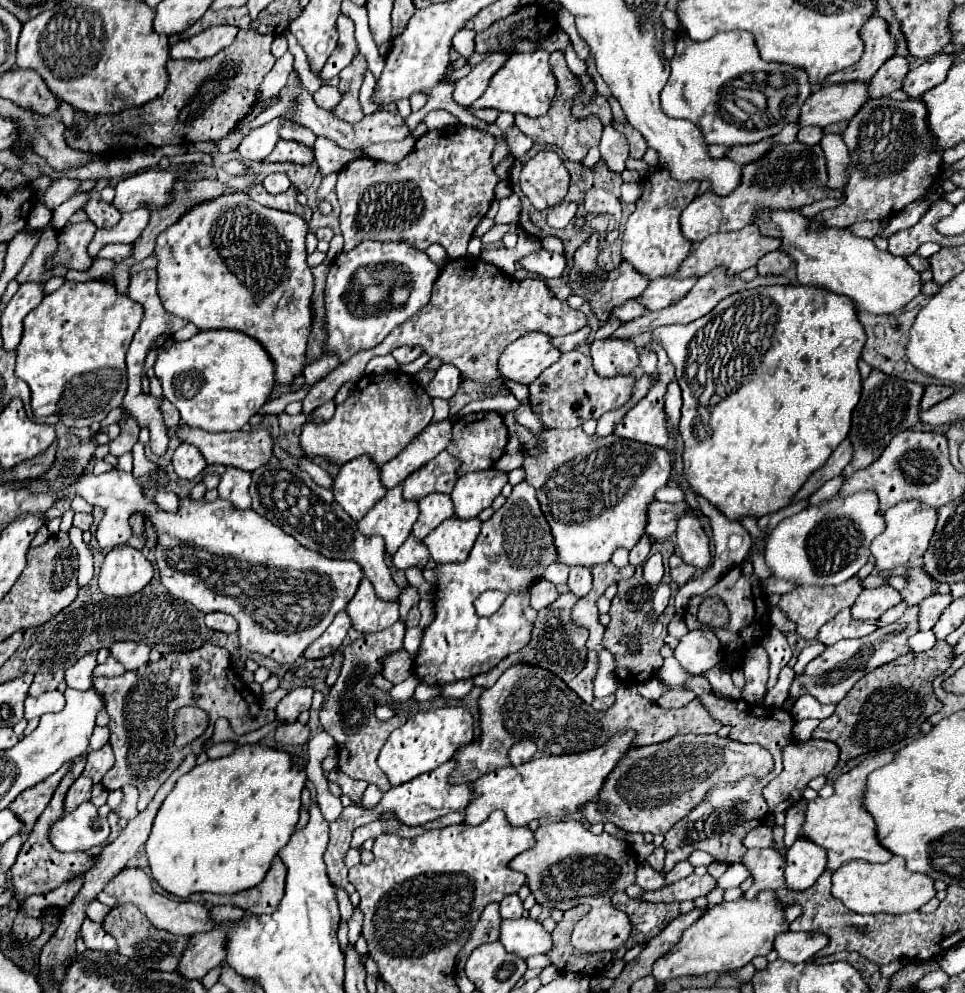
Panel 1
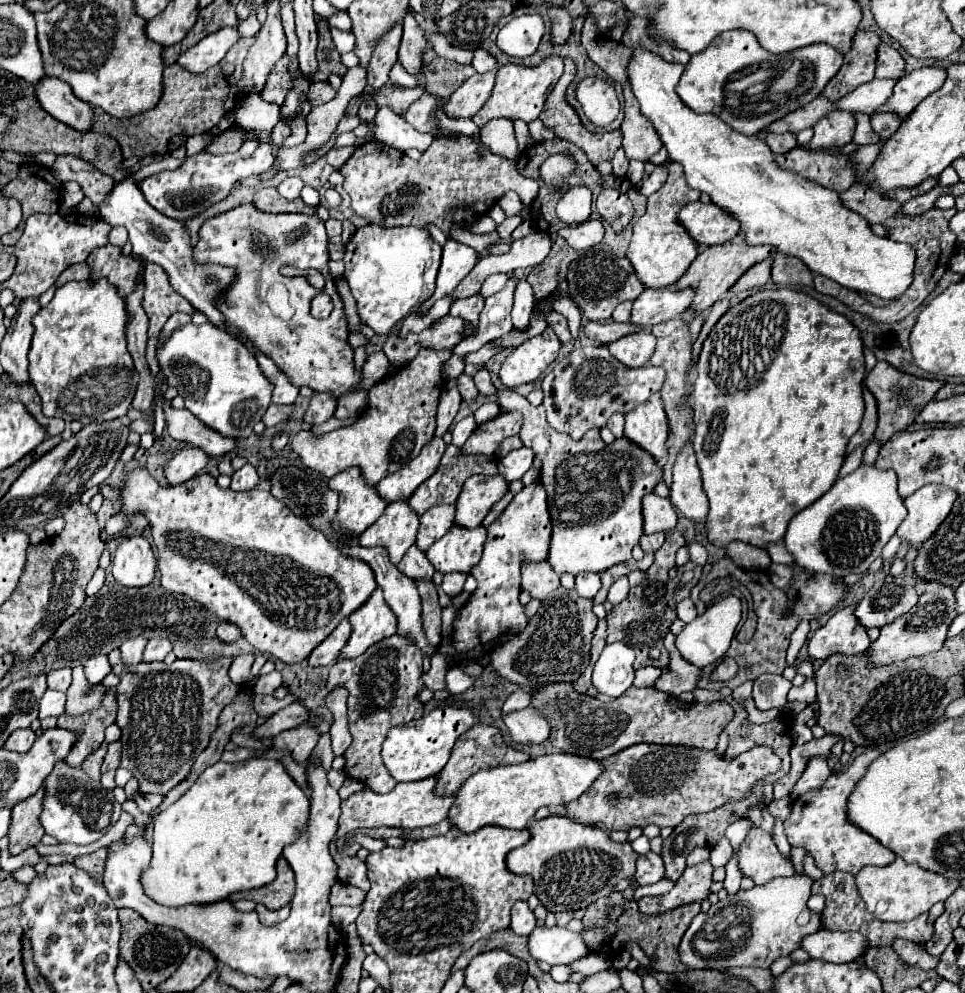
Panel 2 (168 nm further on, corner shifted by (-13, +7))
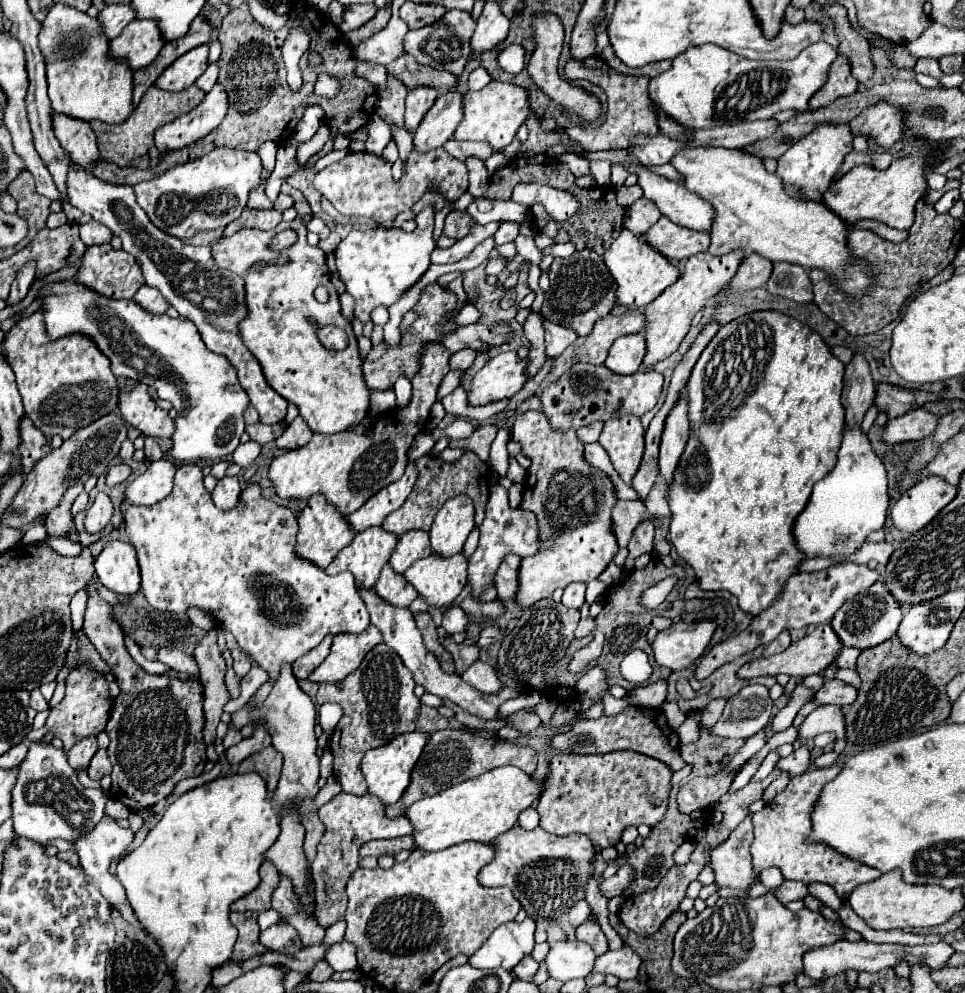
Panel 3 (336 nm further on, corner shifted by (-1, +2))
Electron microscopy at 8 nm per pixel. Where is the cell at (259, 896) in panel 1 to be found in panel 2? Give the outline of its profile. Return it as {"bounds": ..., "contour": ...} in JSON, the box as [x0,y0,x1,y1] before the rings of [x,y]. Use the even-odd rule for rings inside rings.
{"bounds":[229,857,295,909],"contour":[[[279,857],[279,861],[277,861],[277,877],[275,877],[273,883],[269,883],[265,887],[259,887],[259,889],[233,893],[229,897],[229,901],[251,899],[255,903],[263,903],[267,909],[281,909],[283,905],[287,905],[293,899],[293,893],[295,893],[293,869],[289,869],[289,863],[285,861],[285,857]]]}

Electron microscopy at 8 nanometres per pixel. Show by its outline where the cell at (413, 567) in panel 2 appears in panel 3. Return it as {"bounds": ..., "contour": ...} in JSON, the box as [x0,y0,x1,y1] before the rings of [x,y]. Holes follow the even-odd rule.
{"bounds":[373,566,417,608],"contour":[[[385,566],[381,570],[381,576],[379,576],[373,592],[379,598],[383,598],[385,602],[399,606],[399,608],[407,608],[417,598],[417,590],[413,590],[413,586],[409,586],[409,582],[405,582],[405,578],[401,574],[395,574],[391,570],[391,566]]]}

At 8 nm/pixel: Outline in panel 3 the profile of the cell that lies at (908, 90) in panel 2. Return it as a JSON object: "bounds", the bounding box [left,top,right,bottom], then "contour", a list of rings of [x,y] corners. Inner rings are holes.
{"bounds":[849,102,903,148],"contour":[[[879,102],[863,110],[857,118],[849,122],[849,128],[855,136],[865,136],[881,148],[893,146],[903,138],[903,112],[893,104]]]}

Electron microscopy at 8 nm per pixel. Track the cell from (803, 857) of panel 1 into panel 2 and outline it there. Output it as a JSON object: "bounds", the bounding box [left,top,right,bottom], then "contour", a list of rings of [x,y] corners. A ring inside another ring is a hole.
{"bounds":[679,873,821,969],"contour":[[[807,873],[793,875],[793,877],[781,877],[773,879],[765,885],[753,887],[749,891],[739,891],[735,895],[727,895],[725,901],[717,901],[711,905],[707,913],[699,913],[689,929],[685,931],[681,945],[679,945],[679,957],[681,963],[685,963],[691,969],[725,969],[725,967],[761,967],[769,969],[773,959],[781,955],[789,955],[793,949],[797,949],[803,935],[815,933],[821,929],[820,914],[809,911],[807,899],[811,897],[813,879]]]}

